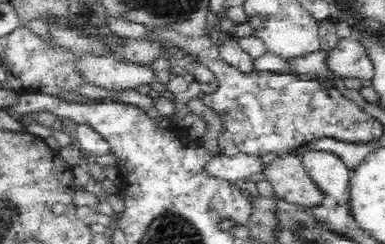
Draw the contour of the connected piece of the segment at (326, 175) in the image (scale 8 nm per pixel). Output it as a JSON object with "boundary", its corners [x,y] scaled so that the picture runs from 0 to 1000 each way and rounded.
{"boundary":[[[810,615],[787,631],[784,668],[847,803],[873,820],[896,807],[909,762],[912,701],[881,639],[862,623]]]}

